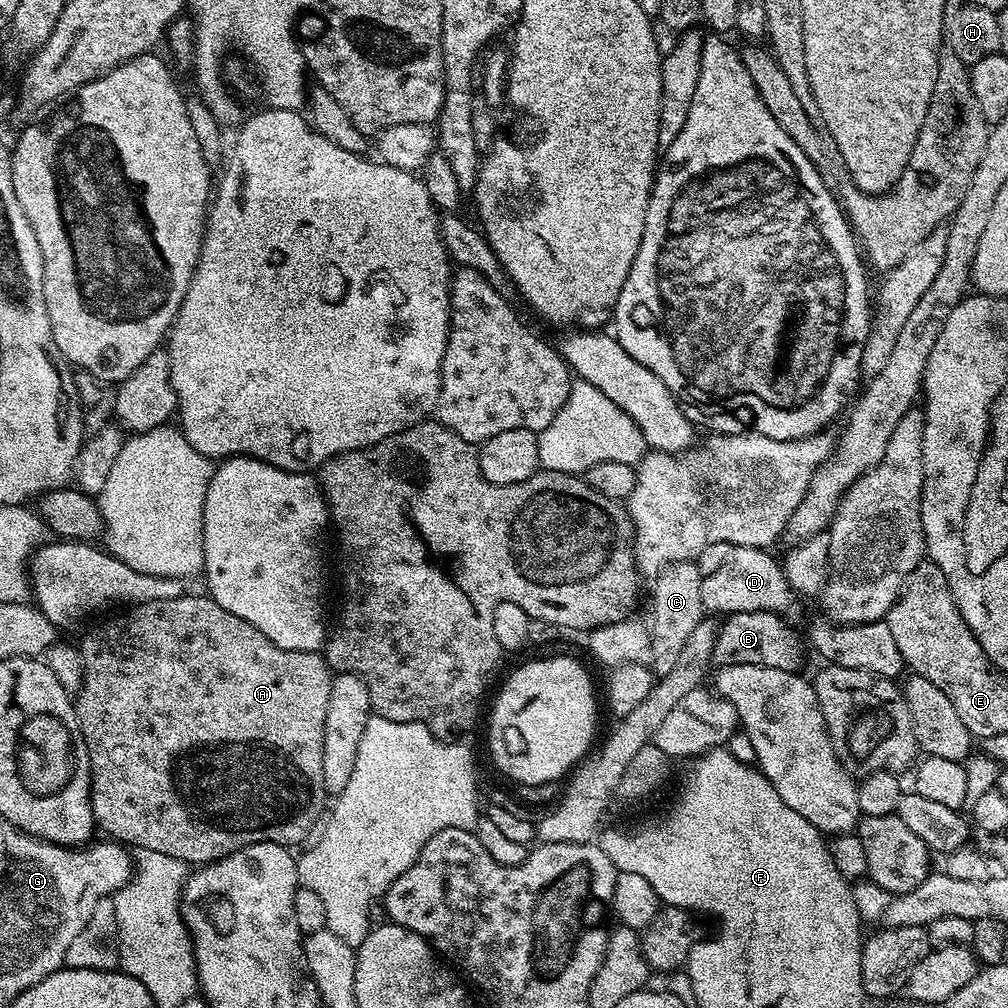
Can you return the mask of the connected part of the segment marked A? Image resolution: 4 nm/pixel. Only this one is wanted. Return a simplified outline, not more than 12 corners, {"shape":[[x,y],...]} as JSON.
{"shape":[[211,596],[79,641],[99,831],[303,845],[333,671]]}

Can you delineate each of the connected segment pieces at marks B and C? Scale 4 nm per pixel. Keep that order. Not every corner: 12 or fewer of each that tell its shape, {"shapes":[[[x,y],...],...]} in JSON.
{"shapes":[[[733,612],[712,664],[797,672],[805,641],[774,612]],[[673,560],[652,588],[651,667],[663,674],[705,619],[700,567]]]}

